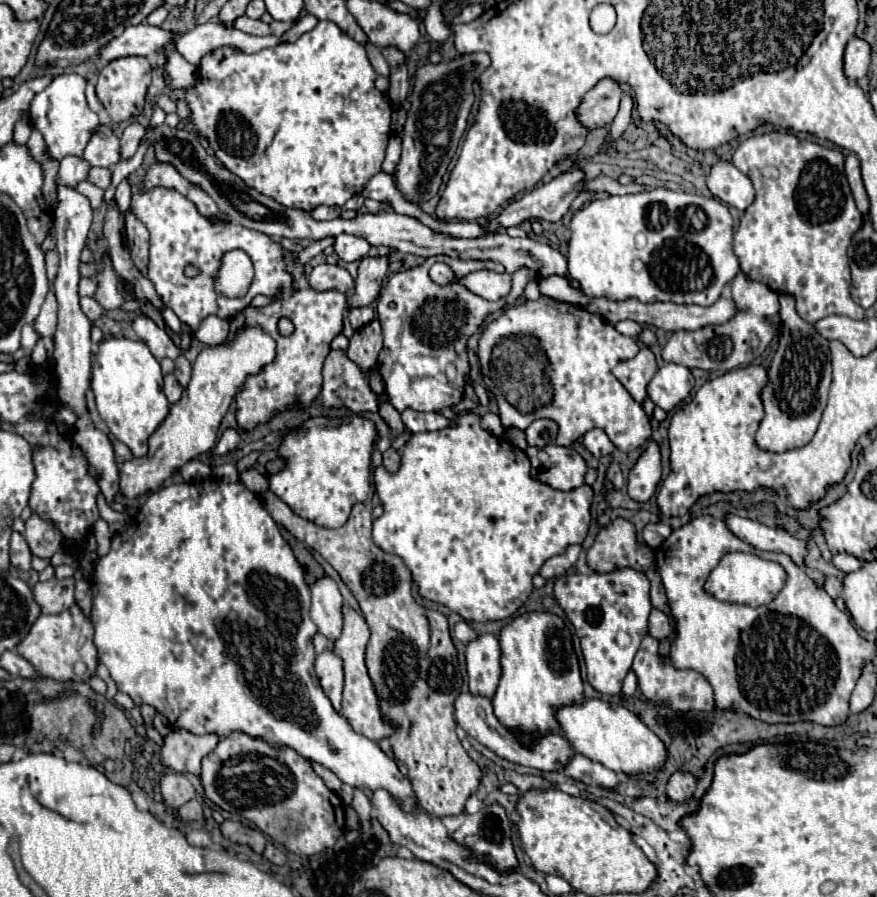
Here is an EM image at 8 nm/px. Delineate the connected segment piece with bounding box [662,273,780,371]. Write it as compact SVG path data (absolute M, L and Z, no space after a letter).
M738 273L732 279L730 287L762 287L762 297L752 295L752 293L734 295L736 315L732 319L728 319L726 323L708 325L698 331L676 331L668 339L666 347L662 349L662 359L666 363L678 363L688 369L698 367L698 369L706 369L706 371L730 371L734 367L742 367L742 365L752 363L758 355L762 355L766 351L766 347L774 339L776 327L778 327L778 323L776 323L778 313L780 313L778 293L774 293L764 283L760 285L758 281L748 279L744 273Z

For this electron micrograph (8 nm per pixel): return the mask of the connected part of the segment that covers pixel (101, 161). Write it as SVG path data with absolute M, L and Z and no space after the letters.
M100 125L100 129L92 135L88 149L84 151L84 159L100 167L116 165L120 161L120 139L114 135L112 129Z

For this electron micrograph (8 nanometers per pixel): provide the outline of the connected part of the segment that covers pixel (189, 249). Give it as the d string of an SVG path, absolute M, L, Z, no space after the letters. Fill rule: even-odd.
M132 187L130 209L140 217L140 221L150 231L150 265L148 279L154 283L156 293L162 297L164 305L170 307L182 323L188 323L194 331L200 321L208 315L218 315L224 319L234 317L238 311L246 309L256 295L276 295L278 291L292 291L292 275L284 269L284 251L268 235L246 229L234 223L220 223L202 217L196 207L172 189L152 189L148 193L140 187ZM234 249L244 251L254 263L254 279L244 297L224 297L214 289L216 275L222 265L222 257ZM186 265L196 265L200 275L190 279L184 275Z

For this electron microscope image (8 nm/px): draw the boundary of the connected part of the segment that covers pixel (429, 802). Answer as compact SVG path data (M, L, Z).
M272 491L262 493L262 501L264 501L264 507L268 509L268 513L274 517L274 521L280 527L286 527L286 531L290 531L296 539L300 539L308 547L316 549L338 571L338 575L348 585L348 589L352 591L352 595L356 597L356 601L364 613L364 619L372 631L372 637L370 637L368 649L366 649L366 667L368 667L370 679L374 681L376 693L380 697L380 709L382 709L384 717L388 721L400 725L400 729L392 737L380 741L378 745L382 747L382 751L386 755L396 759L398 769L412 783L412 789L418 797L418 805L426 813L436 815L436 817L462 813L464 801L472 793L476 793L482 773L480 773L480 767L468 757L468 753L464 751L464 747L456 735L454 701L462 691L462 673L458 669L460 667L458 665L458 651L450 639L448 619L436 611L436 667L434 667L434 661L428 655L430 629L428 629L428 619L426 619L426 607L418 605L412 597L412 573L404 565L404 561L392 553L384 553L372 541L372 537L370 537L372 513L370 513L368 505L356 503L352 507L352 513L350 513L350 519L346 521L346 525L342 525L338 529L326 529L326 527L314 525L312 521L306 521L306 519L298 517L296 513L292 513L292 509L286 507L286 503L282 503Z

